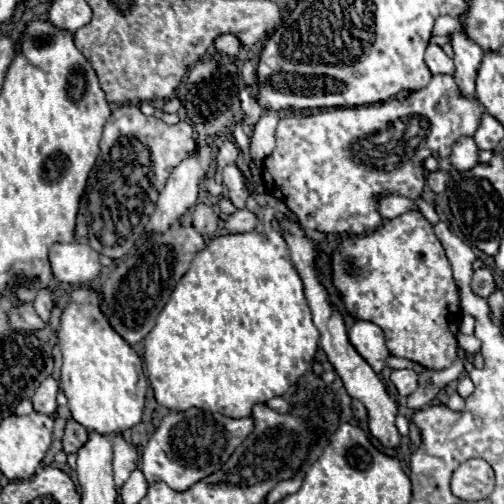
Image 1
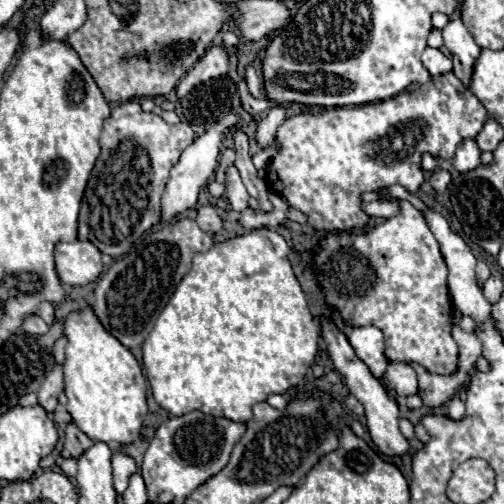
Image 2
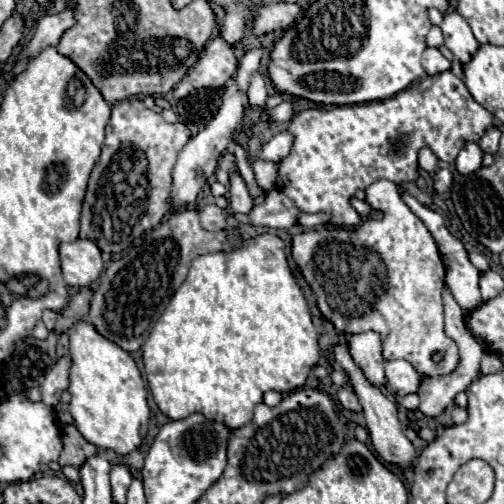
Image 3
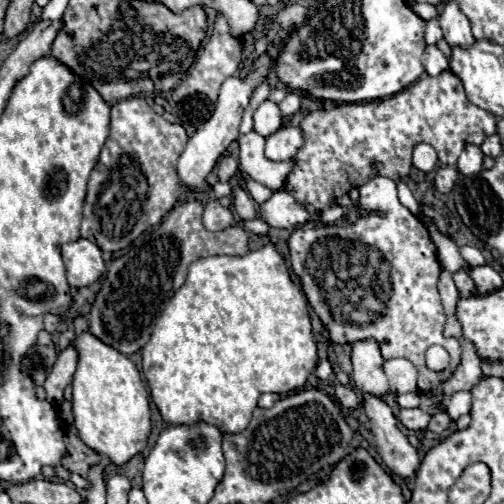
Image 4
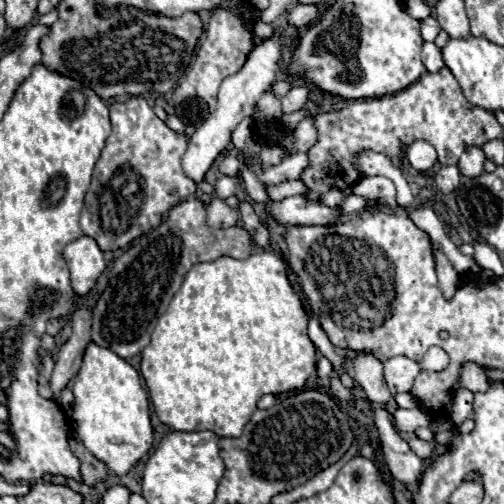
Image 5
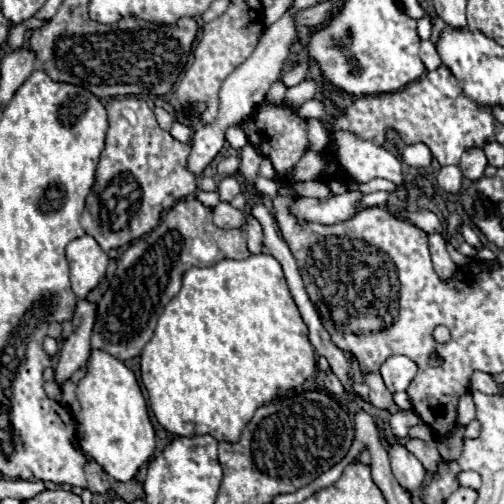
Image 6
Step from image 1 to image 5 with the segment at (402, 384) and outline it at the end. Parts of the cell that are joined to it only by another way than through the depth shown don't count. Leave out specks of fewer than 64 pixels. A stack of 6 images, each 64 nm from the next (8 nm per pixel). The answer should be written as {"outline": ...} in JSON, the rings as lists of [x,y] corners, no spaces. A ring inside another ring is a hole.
{"outline":[[[394,356],[384,362],[384,380],[392,394],[410,392],[418,372],[420,372],[420,364],[406,356]]]}

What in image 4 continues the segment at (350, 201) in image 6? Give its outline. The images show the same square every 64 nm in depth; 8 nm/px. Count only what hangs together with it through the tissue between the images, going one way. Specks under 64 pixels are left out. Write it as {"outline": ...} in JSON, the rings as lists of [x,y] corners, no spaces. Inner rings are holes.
{"outline":[[[274,192],[270,200],[266,200],[262,206],[262,218],[268,226],[272,228],[294,228],[294,226],[304,226],[306,222],[312,222],[320,212],[310,212],[306,210],[292,194],[288,192]]]}

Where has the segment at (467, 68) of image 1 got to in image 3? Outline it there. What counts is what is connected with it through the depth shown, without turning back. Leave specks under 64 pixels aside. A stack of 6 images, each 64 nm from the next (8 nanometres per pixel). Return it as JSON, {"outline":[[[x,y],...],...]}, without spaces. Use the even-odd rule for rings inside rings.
{"outline":[[[448,10],[444,14],[444,20],[442,20],[440,28],[444,32],[444,44],[454,54],[454,62],[452,62],[452,68],[450,70],[456,76],[462,76],[460,64],[464,64],[464,60],[468,60],[468,56],[472,56],[472,52],[476,52],[476,48],[480,44],[474,38],[468,22],[456,10]]]}

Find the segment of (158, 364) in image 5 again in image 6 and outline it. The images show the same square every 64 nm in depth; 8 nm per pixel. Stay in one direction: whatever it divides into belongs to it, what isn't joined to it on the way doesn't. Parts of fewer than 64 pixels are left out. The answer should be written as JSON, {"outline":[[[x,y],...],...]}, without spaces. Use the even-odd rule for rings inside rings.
{"outline":[[[270,254],[244,260],[220,260],[208,268],[190,268],[180,292],[168,302],[152,340],[142,350],[140,378],[148,390],[150,408],[164,430],[174,436],[210,434],[218,442],[236,444],[256,408],[278,392],[300,388],[316,372],[308,328],[290,296],[280,264]]]}

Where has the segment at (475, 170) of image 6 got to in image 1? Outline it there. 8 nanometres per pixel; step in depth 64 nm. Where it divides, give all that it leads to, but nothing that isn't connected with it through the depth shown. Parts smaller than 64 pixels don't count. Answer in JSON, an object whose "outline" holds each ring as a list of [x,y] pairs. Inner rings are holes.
{"outline":[[[464,136],[460,138],[454,148],[452,148],[452,154],[450,154],[450,162],[456,170],[464,172],[464,170],[472,170],[476,164],[478,164],[478,148],[476,148],[476,142],[474,138],[470,136]]]}

